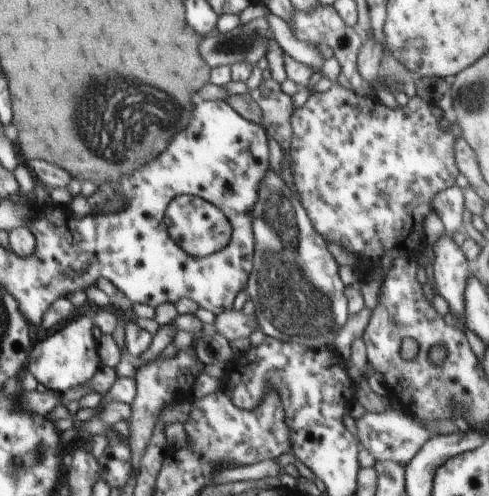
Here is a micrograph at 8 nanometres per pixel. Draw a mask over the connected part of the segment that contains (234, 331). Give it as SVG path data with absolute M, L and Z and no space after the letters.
M235 309L217 315L214 325L217 332L229 341L236 338L248 338L254 330L260 329L255 314L246 315Z

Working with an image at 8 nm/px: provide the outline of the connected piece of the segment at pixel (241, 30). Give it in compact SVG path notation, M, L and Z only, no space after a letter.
M257 18L245 25L239 25L234 31L208 36L200 44L200 54L212 68L239 62L256 65L267 54L269 40L274 39L267 20Z

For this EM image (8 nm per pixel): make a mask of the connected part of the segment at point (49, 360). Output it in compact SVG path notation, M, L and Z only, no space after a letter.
M80 315L74 320L68 321L68 324L61 330L58 330L52 336L48 336L46 340L40 338L40 342L36 346L32 346L29 352L29 364L27 369L32 373L40 384L44 384L48 389L54 389L65 393L70 388L81 385L90 380L96 371L101 367L101 359L98 356L97 341L94 340L92 335L92 328L95 326L92 320L85 315Z

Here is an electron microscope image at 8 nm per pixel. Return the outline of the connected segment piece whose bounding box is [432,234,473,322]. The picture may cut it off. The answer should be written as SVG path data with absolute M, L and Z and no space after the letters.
M447 234L433 244L433 251L435 259L432 264L438 292L448 302L449 312L464 322L465 292L473 272L472 263Z

